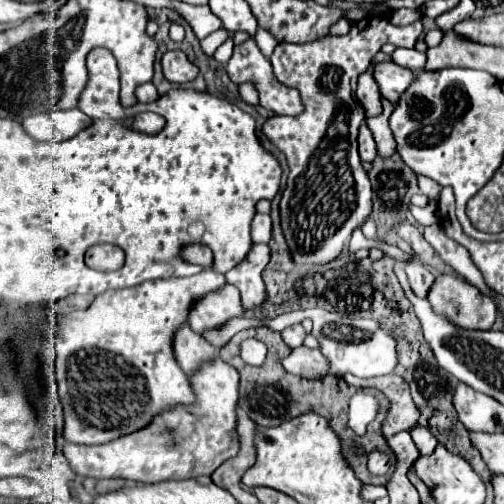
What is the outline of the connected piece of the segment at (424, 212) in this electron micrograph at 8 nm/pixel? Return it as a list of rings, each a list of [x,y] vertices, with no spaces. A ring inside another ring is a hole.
[[[430,201],[424,208],[419,208],[412,204],[409,205],[410,213],[414,219],[423,226],[433,225],[439,222],[437,208],[438,203],[436,201]]]

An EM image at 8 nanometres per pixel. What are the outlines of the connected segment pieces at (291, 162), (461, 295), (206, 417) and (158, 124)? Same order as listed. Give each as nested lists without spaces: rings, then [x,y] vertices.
[[[372,15],[356,21],[350,33],[342,37],[326,37],[326,39],[320,39],[318,43],[306,43],[306,45],[290,45],[290,43],[276,45],[274,55],[270,57],[274,73],[278,75],[280,83],[286,83],[288,87],[298,89],[306,105],[306,111],[302,115],[272,117],[262,127],[262,131],[278,145],[278,149],[286,153],[288,167],[290,167],[288,187],[280,201],[280,217],[282,217],[284,237],[288,241],[294,261],[300,261],[300,263],[332,261],[342,253],[350,233],[370,217],[372,187],[370,187],[368,173],[364,171],[358,159],[358,129],[366,121],[366,113],[360,101],[356,99],[356,81],[358,81],[358,75],[366,71],[366,67],[372,63],[374,55],[380,51],[384,43],[392,43],[396,47],[414,47],[418,37],[422,35],[422,29],[424,29],[422,19],[406,27],[396,27],[386,17]]]
[[[450,273],[450,275],[438,275],[436,281],[432,283],[428,297],[426,297],[432,305],[432,309],[446,317],[452,325],[460,327],[460,329],[476,329],[476,331],[486,331],[492,329],[494,321],[496,321],[496,305],[492,303],[490,297],[484,297],[474,285],[470,285],[466,279]]]
[[[210,363],[198,375],[192,375],[198,403],[194,407],[176,407],[160,415],[134,435],[114,439],[106,445],[64,445],[64,455],[74,473],[94,479],[122,477],[140,483],[158,483],[168,479],[188,479],[198,475],[212,475],[226,459],[238,455],[240,441],[236,435],[236,407],[238,407],[238,371],[228,363]]]
[[[142,113],[142,115],[136,115],[136,119],[126,121],[126,125],[134,127],[136,131],[148,131],[154,135],[164,127],[164,119],[156,113]]]

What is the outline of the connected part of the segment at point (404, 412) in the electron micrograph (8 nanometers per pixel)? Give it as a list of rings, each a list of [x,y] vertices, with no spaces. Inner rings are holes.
[[[390,375],[390,403],[392,409],[382,425],[386,439],[390,439],[400,431],[410,431],[412,427],[418,425],[420,417],[420,411],[412,401],[408,383],[398,375]]]

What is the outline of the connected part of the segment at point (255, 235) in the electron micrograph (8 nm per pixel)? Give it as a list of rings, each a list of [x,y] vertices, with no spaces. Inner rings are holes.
[[[258,213],[252,221],[252,239],[256,243],[270,243],[272,237],[272,219],[270,215]]]

